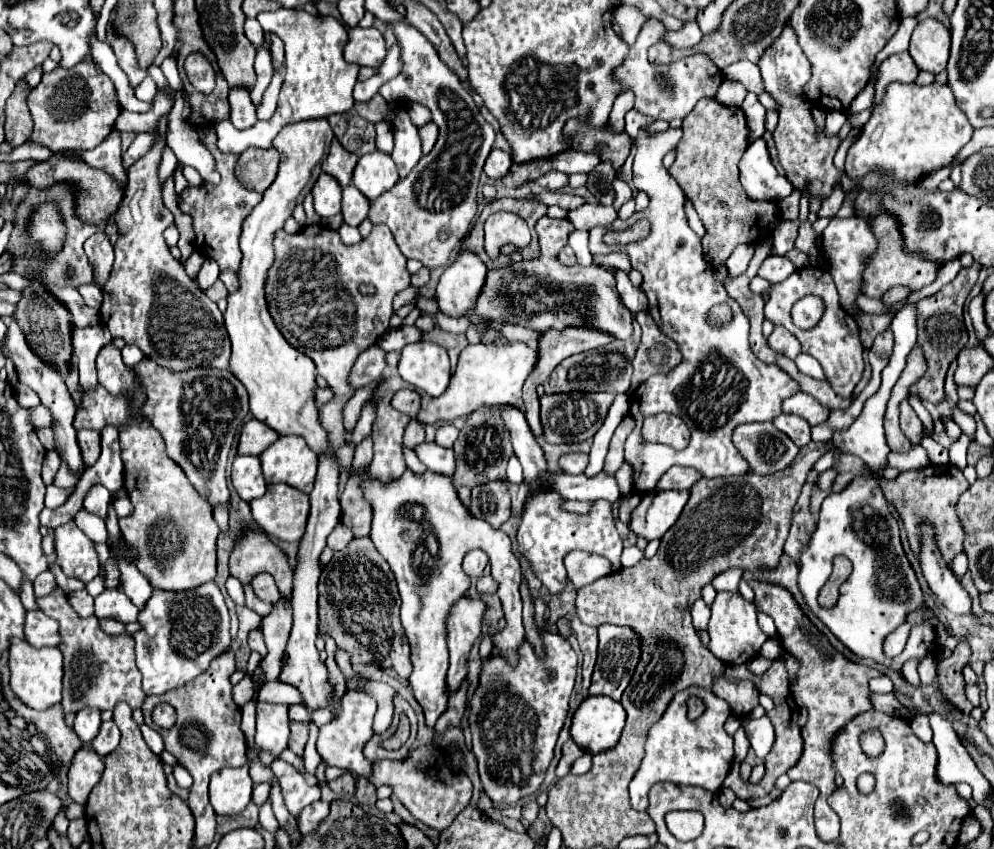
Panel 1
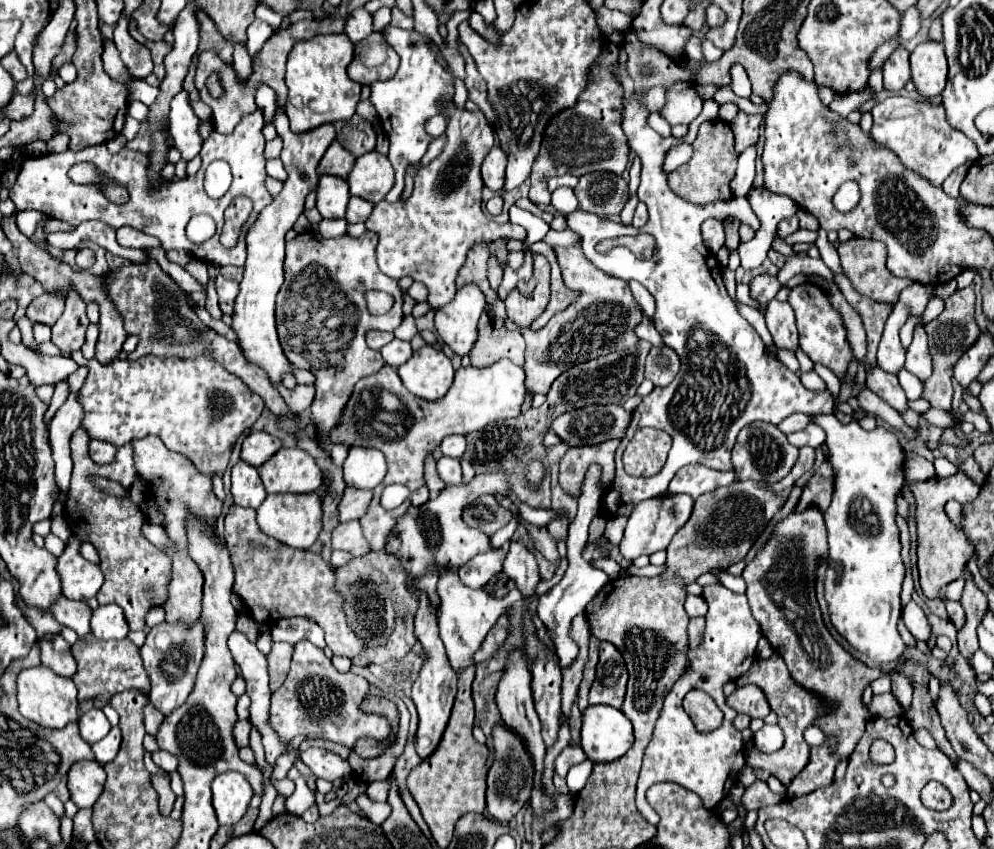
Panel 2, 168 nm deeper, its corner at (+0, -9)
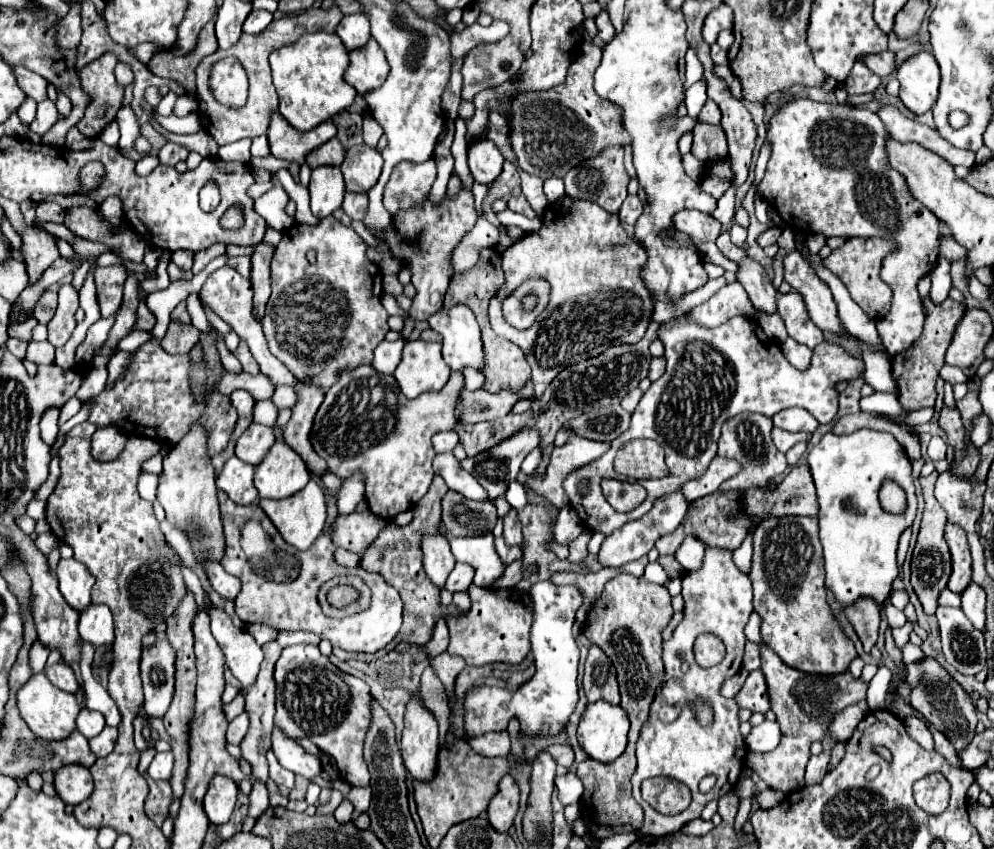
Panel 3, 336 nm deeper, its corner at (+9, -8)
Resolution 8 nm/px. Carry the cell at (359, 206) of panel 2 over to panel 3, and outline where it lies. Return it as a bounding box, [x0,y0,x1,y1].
[342,192,368,220]

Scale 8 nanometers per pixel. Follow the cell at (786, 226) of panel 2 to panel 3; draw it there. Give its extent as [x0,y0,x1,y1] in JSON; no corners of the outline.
[758,226,780,248]

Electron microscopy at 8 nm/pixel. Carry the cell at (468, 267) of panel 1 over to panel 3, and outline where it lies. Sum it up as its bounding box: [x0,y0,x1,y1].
[428,304,482,370]

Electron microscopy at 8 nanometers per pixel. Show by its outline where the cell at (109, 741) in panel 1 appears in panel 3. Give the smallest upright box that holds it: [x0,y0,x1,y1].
[90,726,118,756]

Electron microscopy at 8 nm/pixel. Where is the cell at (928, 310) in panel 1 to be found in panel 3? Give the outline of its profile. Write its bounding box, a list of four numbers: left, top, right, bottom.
[892,300,966,410]

